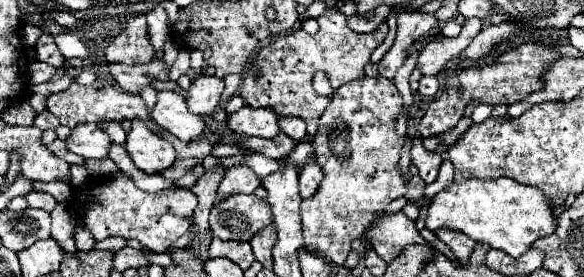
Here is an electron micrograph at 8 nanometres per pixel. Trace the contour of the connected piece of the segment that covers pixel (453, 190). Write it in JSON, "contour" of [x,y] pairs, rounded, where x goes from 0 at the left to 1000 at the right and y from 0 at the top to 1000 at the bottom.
{"contour":[[[870,639],[798,646],[791,661],[774,661],[740,711],[729,827],[747,834],[753,819],[791,834],[818,877],[836,877],[873,928],[890,928],[921,856],[942,848],[952,827],[952,791],[945,783],[938,718],[914,675],[890,668]]]}

